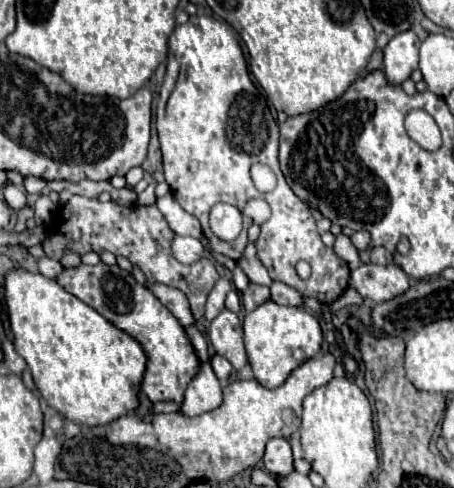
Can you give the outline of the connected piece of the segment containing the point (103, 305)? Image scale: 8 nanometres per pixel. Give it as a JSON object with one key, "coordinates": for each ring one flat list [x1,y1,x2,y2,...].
{"coordinates":[[81,264,79,268,65,268,59,276,57,282,95,308,101,316,105,316,113,326,119,330,127,332,133,336,145,350,147,354,147,370,141,382,141,392,151,400,173,400,181,402,183,392,191,378,199,370,199,360,195,356,195,350,191,342,185,338,183,326,177,322,177,318,153,296,153,292,141,284,135,282,135,278,121,270,119,266,107,266,107,264,97,264,97,266,87,266]]}

